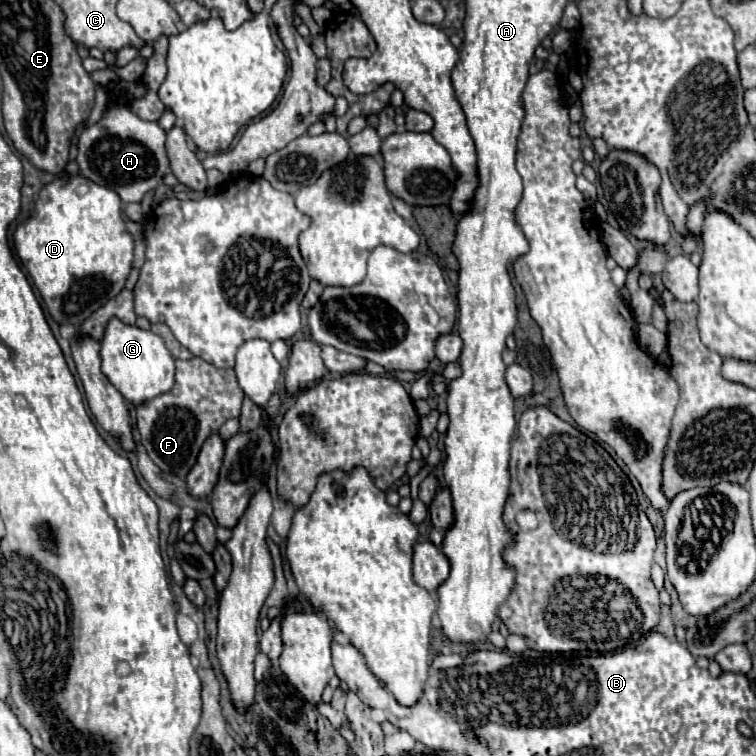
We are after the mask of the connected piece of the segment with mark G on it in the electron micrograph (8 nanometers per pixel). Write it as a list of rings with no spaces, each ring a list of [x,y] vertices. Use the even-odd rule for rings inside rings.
[[[112,319],[102,339],[102,373],[132,405],[142,405],[162,393],[168,393],[174,385],[174,357],[166,349],[160,335],[138,329],[136,325],[124,325],[120,319]]]

